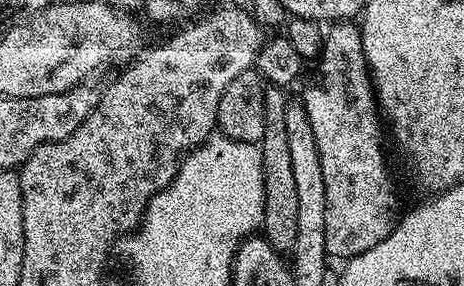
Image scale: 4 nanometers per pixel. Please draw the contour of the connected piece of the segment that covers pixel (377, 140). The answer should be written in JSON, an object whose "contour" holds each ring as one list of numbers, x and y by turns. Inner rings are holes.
{"contour":[[355,21,335,23,327,31,318,65,320,83,306,87,302,101,310,120,310,128,314,128,318,156,322,160,322,180,326,180,326,252,333,259,347,260,362,252,370,252,374,244,390,236,398,221,396,194,392,191,392,174,388,171,388,158,384,155,386,130,382,125,376,92,372,89,372,76,368,73,360,28]]}

